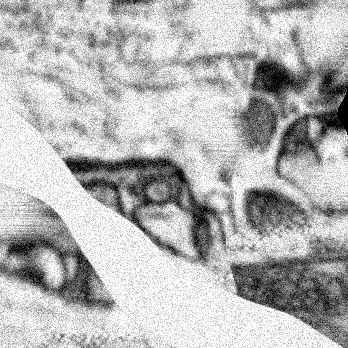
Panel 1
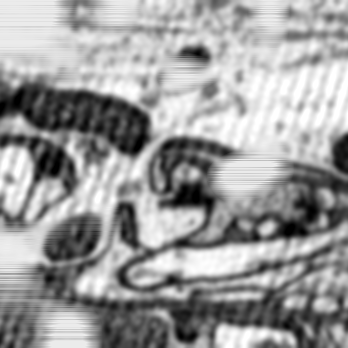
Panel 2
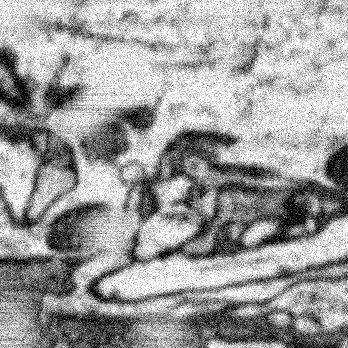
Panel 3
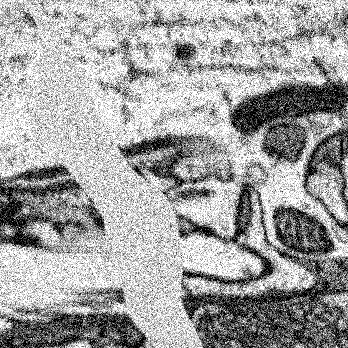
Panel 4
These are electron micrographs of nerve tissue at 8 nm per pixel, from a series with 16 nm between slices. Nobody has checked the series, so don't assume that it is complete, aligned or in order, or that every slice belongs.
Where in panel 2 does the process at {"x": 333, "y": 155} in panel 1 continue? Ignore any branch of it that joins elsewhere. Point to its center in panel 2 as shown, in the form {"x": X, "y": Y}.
{"x": 6, "y": 170}

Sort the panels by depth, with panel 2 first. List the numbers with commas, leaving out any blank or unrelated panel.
2, 4, 3, 1

